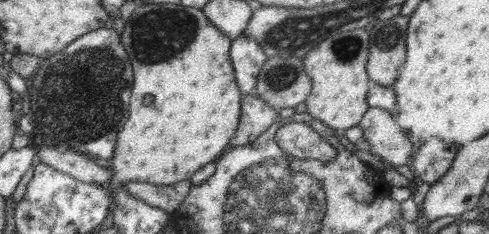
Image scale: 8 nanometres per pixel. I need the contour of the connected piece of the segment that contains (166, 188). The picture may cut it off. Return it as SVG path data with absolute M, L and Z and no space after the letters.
M190 179L167 185L129 180L121 184L121 187L125 187L131 195L135 195L145 203L172 214L189 194L192 185Z

